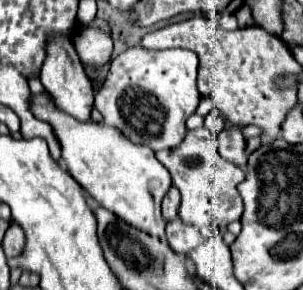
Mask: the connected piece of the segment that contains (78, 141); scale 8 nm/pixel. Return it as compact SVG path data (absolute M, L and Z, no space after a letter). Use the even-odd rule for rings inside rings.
M47 90L41 94L31 94L31 112L37 120L51 124L61 144L61 158L69 166L71 176L95 202L99 202L99 206L107 208L133 228L149 232L149 236L165 234L161 198L171 186L171 176L155 158L151 148L133 144L127 136L123 136L123 132L119 132L119 128L111 128L105 122L87 120L87 124L79 124L79 120L55 108L55 102L47 96Z

